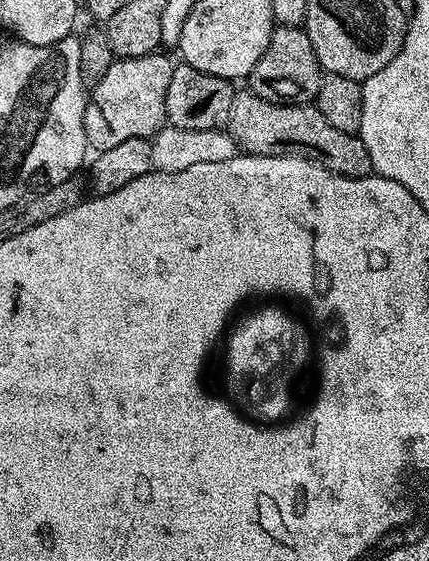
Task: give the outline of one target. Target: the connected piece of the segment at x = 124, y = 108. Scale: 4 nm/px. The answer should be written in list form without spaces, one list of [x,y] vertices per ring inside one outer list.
[[[156,50],[144,56],[125,56],[115,59],[109,70],[105,70],[105,78],[101,78],[101,82],[97,82],[97,86],[90,89],[85,110],[85,134],[88,145],[96,153],[113,150],[113,146],[129,138],[154,137],[155,133],[167,124],[165,94],[169,91],[169,78],[173,78],[175,64],[161,53],[162,51]]]

